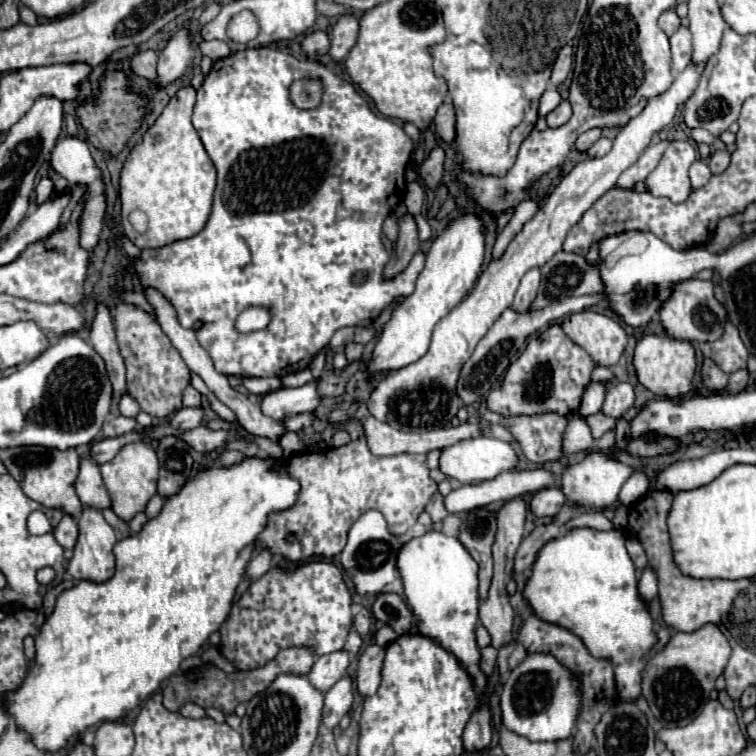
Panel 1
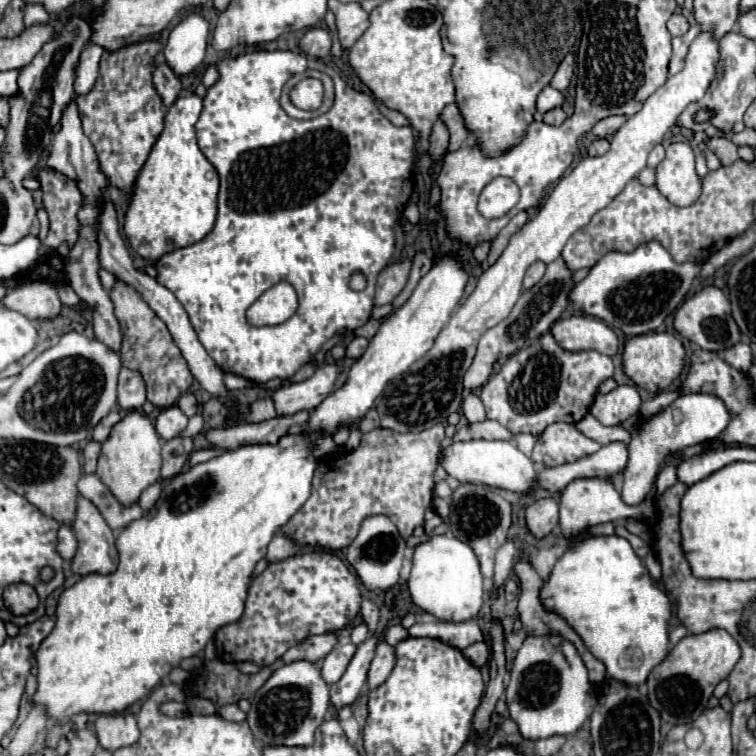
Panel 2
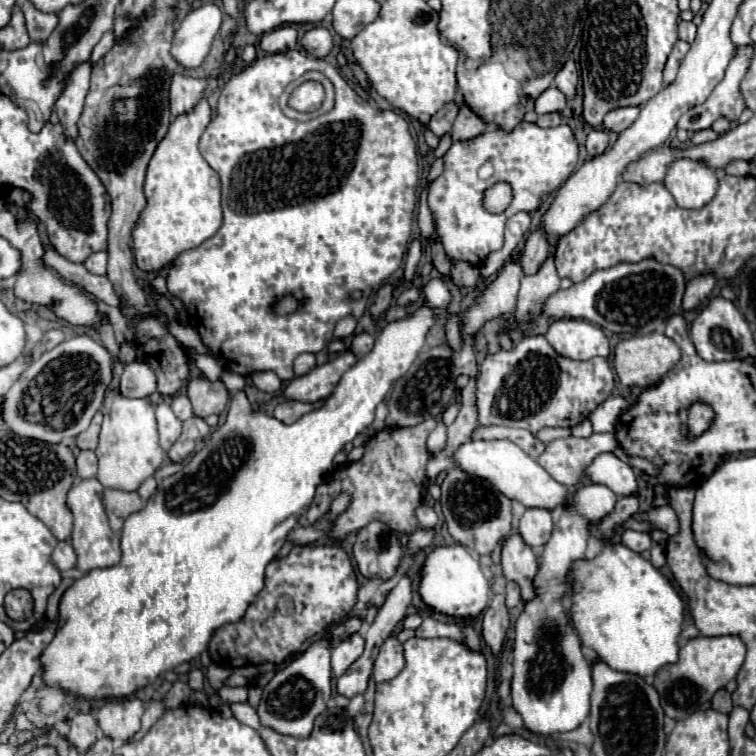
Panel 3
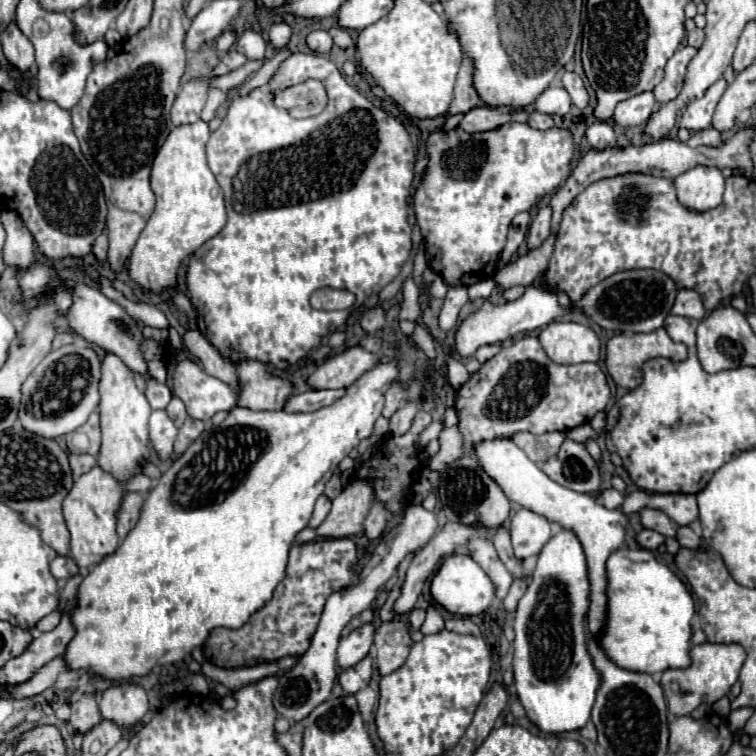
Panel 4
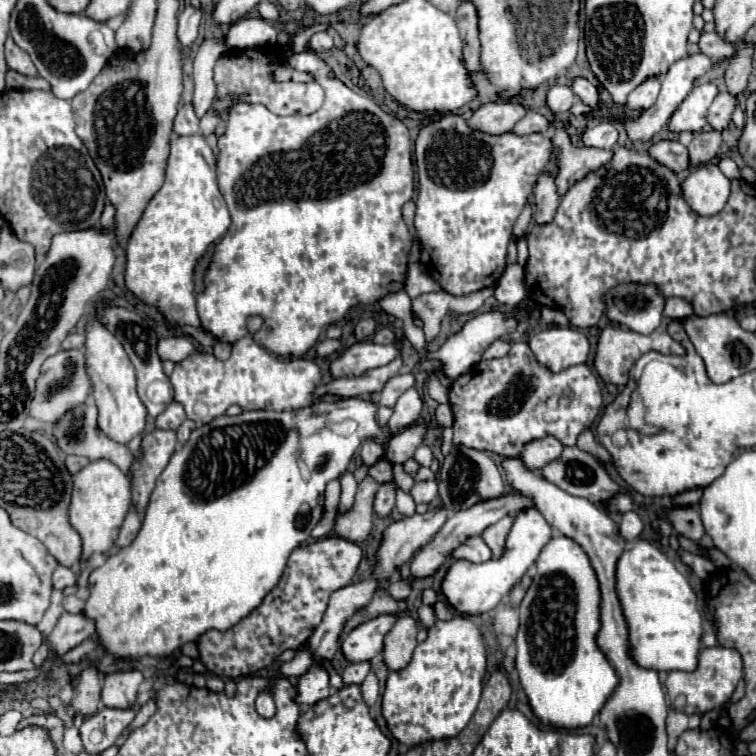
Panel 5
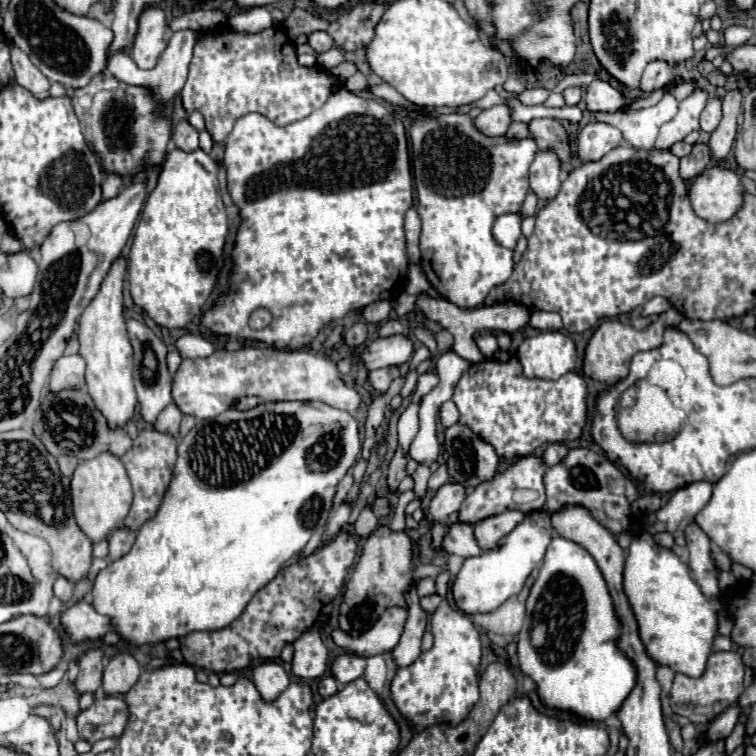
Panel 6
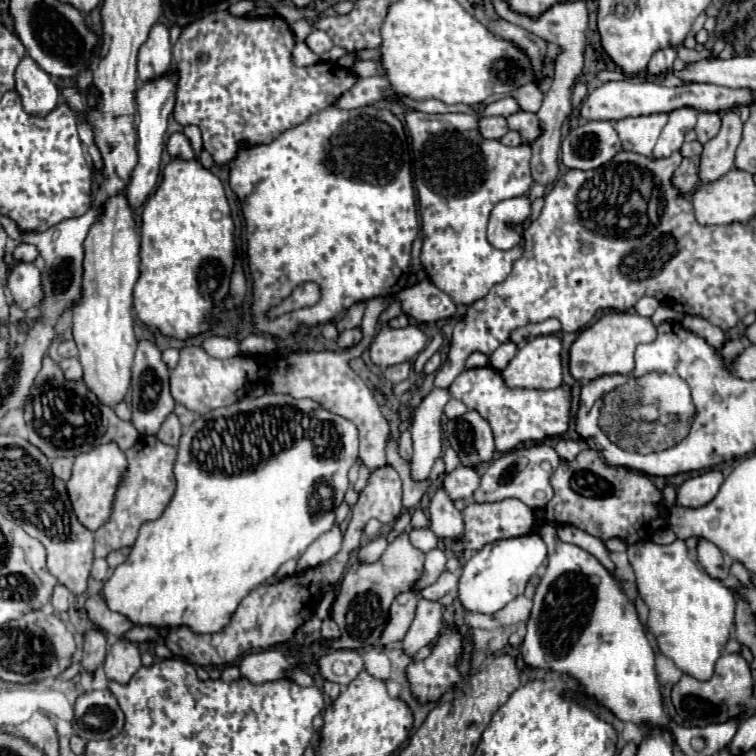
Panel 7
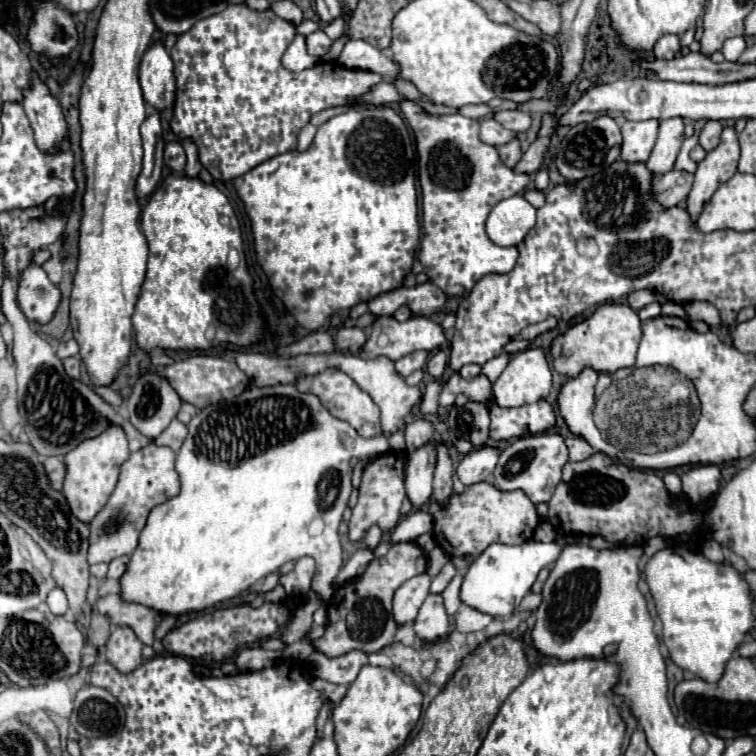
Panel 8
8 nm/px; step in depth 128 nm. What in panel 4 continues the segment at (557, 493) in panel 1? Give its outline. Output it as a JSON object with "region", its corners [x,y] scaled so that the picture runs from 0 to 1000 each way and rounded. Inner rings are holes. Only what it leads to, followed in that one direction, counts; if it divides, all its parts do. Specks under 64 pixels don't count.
{"region":[[[696,672],[685,675],[675,690],[677,722],[685,741],[712,735],[717,722],[730,712],[728,690]]]}

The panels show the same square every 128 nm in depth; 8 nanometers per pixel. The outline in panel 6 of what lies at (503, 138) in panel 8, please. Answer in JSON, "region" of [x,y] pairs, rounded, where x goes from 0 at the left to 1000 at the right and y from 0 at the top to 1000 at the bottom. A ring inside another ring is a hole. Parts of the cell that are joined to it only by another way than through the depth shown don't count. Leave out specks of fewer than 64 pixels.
{"region":[[[667,138],[638,146],[638,151],[627,159],[630,169],[643,180],[667,180],[675,161],[677,161],[675,159],[675,146]]]}

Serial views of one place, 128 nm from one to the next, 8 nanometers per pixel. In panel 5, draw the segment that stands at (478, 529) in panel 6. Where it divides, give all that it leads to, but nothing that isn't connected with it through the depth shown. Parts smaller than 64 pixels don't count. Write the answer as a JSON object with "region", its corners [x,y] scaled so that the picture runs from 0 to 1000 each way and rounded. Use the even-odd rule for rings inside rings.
{"region":[[[667,683],[664,688],[659,688],[656,693],[646,696],[646,698],[635,706],[638,714],[646,720],[646,725],[651,728],[651,735],[653,735],[653,738],[659,738],[659,735],[667,730],[667,717],[669,717],[669,709],[672,709],[672,704],[675,704],[675,698],[677,698],[677,690],[680,690],[677,683]]]}

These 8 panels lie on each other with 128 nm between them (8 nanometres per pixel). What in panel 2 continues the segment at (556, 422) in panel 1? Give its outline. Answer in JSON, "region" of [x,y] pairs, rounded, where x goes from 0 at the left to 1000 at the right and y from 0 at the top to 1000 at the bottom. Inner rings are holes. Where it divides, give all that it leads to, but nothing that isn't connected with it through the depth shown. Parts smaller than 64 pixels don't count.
{"region":[[[622,519],[614,532],[611,532],[611,550],[619,556],[619,558],[638,558],[643,550],[640,550],[640,537],[635,532],[635,526]],[[738,558],[738,561],[728,561],[717,571],[714,582],[704,595],[704,608],[714,622],[733,619],[751,611],[762,611],[770,603],[786,601],[794,595],[794,590],[796,587],[791,587],[788,582],[765,571],[759,561]]]}

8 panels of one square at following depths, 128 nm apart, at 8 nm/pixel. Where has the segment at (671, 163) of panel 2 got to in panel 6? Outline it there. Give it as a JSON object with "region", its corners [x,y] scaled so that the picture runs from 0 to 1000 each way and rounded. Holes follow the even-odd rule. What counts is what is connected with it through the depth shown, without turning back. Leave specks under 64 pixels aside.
{"region":[[[939,220],[915,238],[910,259],[921,286],[937,294],[966,291],[984,270],[981,233],[963,222]]]}

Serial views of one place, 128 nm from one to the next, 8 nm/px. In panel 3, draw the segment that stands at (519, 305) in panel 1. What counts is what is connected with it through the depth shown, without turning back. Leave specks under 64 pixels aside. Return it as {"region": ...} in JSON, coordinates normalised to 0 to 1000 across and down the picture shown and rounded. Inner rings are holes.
{"region":[[[714,296],[701,307],[701,312],[696,315],[693,328],[690,328],[688,352],[690,352],[693,362],[706,362],[722,344],[722,336],[725,336],[725,317],[722,317],[722,304]]]}

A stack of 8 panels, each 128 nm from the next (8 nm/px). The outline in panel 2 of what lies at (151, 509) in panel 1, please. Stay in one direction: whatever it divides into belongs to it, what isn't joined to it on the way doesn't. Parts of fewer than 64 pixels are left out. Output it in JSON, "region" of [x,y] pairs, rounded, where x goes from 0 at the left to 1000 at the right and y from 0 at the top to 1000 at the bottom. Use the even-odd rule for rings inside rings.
{"region":[[[206,638],[206,640],[196,643],[196,646],[193,646],[193,648],[185,653],[183,667],[185,667],[190,675],[201,672],[201,669],[204,669],[204,664],[209,661],[209,656],[212,656],[212,648],[214,648],[214,640],[212,640],[212,638]]]}

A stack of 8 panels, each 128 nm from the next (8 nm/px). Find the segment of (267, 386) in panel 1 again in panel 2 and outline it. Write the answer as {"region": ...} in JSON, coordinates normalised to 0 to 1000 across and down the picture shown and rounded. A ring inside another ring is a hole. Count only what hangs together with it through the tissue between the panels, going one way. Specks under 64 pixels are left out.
{"region":[[[296,495],[296,511],[302,513],[302,516],[317,516],[317,513],[325,513],[325,508],[328,508],[328,503],[323,503],[320,497],[312,497],[312,495]]]}

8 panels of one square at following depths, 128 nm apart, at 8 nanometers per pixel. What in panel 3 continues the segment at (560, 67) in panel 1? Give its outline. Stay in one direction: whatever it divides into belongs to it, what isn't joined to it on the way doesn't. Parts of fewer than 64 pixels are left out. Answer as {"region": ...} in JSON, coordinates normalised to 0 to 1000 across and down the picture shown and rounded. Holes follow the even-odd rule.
{"region":[[[757,79],[746,85],[746,90],[735,98],[735,114],[746,122],[746,127],[754,132],[762,127],[762,111],[765,111],[765,95]]]}

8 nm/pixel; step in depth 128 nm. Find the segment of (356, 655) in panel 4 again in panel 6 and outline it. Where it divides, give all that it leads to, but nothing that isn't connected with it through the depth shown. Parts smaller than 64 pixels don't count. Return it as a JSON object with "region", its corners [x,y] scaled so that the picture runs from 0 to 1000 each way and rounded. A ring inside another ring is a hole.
{"region":[[[529,802],[513,804],[503,815],[503,820],[487,836],[481,836],[479,841],[466,844],[458,836],[452,836],[450,831],[444,831],[444,833],[439,833],[439,847],[450,857],[455,857],[460,862],[468,862],[474,868],[495,868],[495,865],[516,862],[532,841],[537,817],[540,817],[537,804],[529,804]]]}

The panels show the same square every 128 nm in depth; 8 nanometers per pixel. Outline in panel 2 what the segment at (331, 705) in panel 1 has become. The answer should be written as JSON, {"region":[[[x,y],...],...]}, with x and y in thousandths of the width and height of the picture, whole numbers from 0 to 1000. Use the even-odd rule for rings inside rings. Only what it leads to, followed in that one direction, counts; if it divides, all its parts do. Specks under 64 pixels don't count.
{"region":[[[487,841],[474,854],[474,860],[471,860],[466,876],[460,878],[455,894],[444,905],[437,907],[437,926],[444,937],[466,931],[474,923],[479,907],[487,899],[487,884],[489,884],[492,868],[497,868],[497,852],[500,852],[500,844]]]}

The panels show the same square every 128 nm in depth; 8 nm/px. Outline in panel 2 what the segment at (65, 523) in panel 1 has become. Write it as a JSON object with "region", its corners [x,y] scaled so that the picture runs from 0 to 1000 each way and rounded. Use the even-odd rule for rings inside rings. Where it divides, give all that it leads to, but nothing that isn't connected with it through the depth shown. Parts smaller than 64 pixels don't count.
{"region":[[[82,696],[77,704],[77,722],[74,728],[79,730],[79,735],[85,741],[95,741],[95,735],[101,733],[101,712],[98,704],[90,696]]]}

